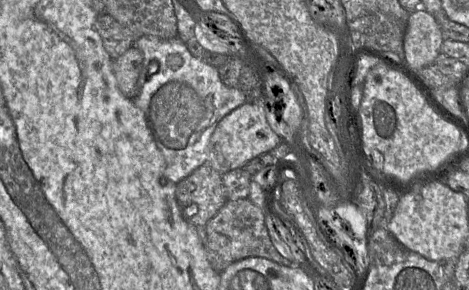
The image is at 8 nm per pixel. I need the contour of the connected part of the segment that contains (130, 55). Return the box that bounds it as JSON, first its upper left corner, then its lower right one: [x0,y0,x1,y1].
[113,46,143,99]

